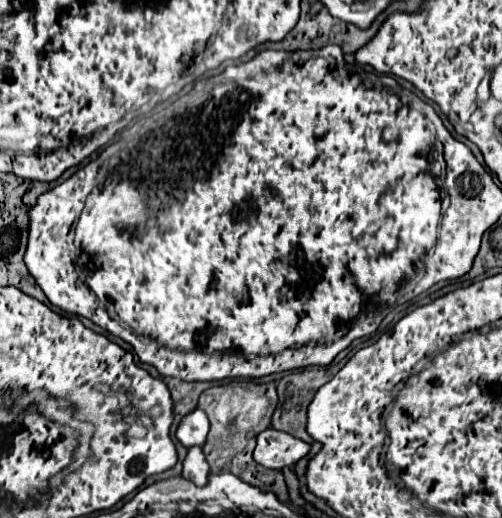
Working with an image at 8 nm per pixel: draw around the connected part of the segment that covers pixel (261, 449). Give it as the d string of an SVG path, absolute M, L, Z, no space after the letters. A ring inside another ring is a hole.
M268 428L258 434L254 460L266 468L282 470L284 466L296 464L302 456L308 454L308 450L310 450L310 444L306 444L286 432Z

